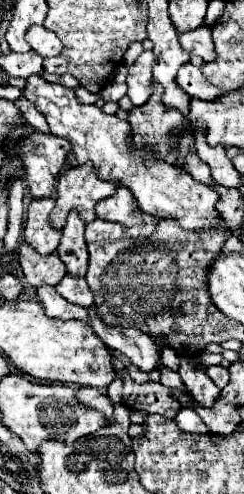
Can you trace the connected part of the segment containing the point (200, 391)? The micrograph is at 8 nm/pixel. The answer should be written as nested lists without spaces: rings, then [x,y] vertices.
[[[182,359],[180,377],[188,387],[188,393],[200,407],[212,407],[220,395],[220,389],[212,383],[212,379],[194,367],[194,359]]]

